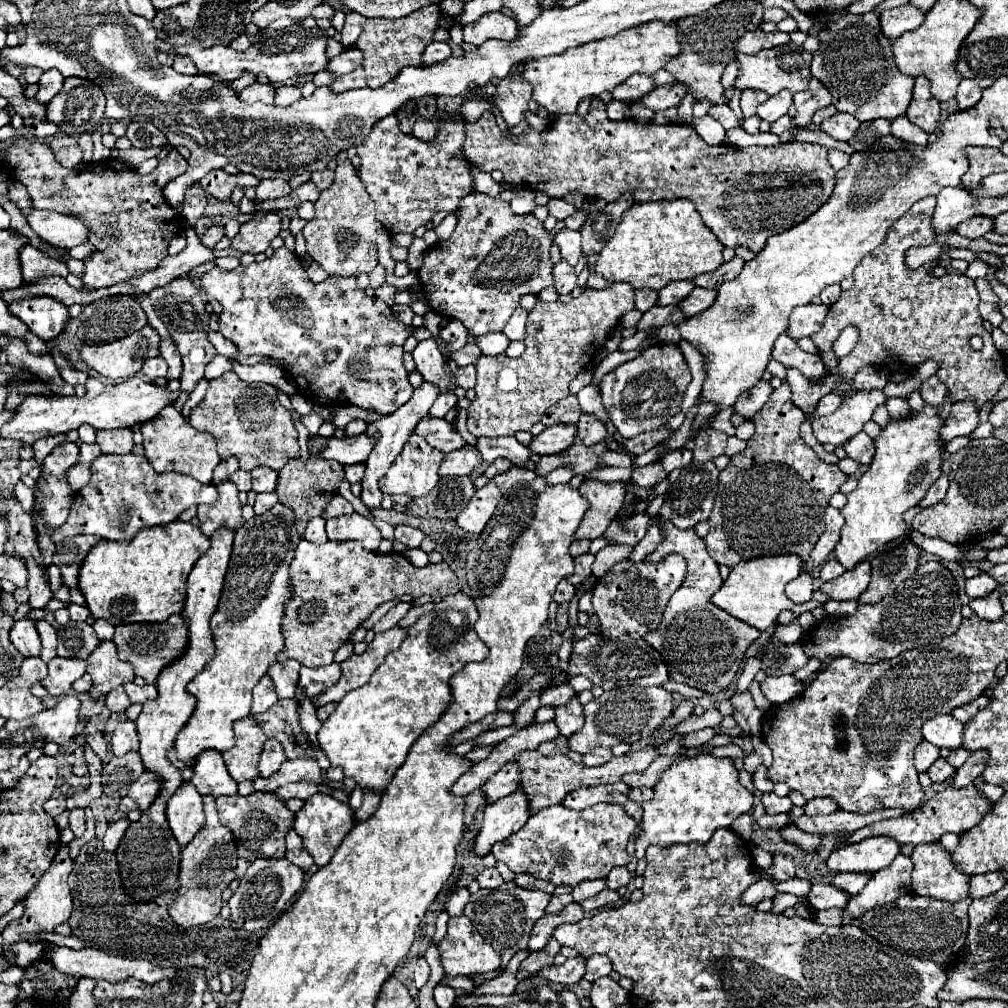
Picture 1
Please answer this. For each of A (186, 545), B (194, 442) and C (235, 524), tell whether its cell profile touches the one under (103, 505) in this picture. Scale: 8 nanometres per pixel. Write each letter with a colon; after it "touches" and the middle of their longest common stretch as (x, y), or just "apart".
A: touches (139, 532)
B: touches (174, 471)
C: touches (212, 503)

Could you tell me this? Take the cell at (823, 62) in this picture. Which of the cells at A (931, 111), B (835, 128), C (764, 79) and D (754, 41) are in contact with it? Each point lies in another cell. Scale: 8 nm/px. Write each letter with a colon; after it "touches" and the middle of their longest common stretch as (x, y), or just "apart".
A: touches (912, 96)
B: touches (850, 114)
C: touches (810, 64)
D: apart

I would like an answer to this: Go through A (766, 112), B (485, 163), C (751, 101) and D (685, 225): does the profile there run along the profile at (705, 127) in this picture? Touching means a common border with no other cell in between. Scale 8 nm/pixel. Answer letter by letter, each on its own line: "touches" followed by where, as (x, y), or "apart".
A: apart
B: touches (703, 138)
C: apart
D: apart

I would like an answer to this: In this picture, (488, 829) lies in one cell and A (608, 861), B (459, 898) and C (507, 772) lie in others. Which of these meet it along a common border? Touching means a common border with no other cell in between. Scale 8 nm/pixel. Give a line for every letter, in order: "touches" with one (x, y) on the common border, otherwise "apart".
A: touches (510, 835)
B: apart
C: touches (504, 795)

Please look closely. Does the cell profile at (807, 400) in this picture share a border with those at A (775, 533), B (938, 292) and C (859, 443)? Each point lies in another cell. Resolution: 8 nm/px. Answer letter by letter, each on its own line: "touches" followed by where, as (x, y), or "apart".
A: touches (790, 397)
B: touches (824, 381)
C: apart

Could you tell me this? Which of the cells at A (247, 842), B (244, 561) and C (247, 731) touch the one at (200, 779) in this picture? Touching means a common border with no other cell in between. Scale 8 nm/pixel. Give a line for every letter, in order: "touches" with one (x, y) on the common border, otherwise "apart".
A: touches (226, 794)
B: touches (206, 749)
C: touches (227, 769)

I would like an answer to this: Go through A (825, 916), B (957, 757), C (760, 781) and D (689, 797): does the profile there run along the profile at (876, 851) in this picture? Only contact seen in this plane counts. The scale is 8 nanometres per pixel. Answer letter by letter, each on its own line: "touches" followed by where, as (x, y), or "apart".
A: apart
B: apart
C: apart
D: apart

